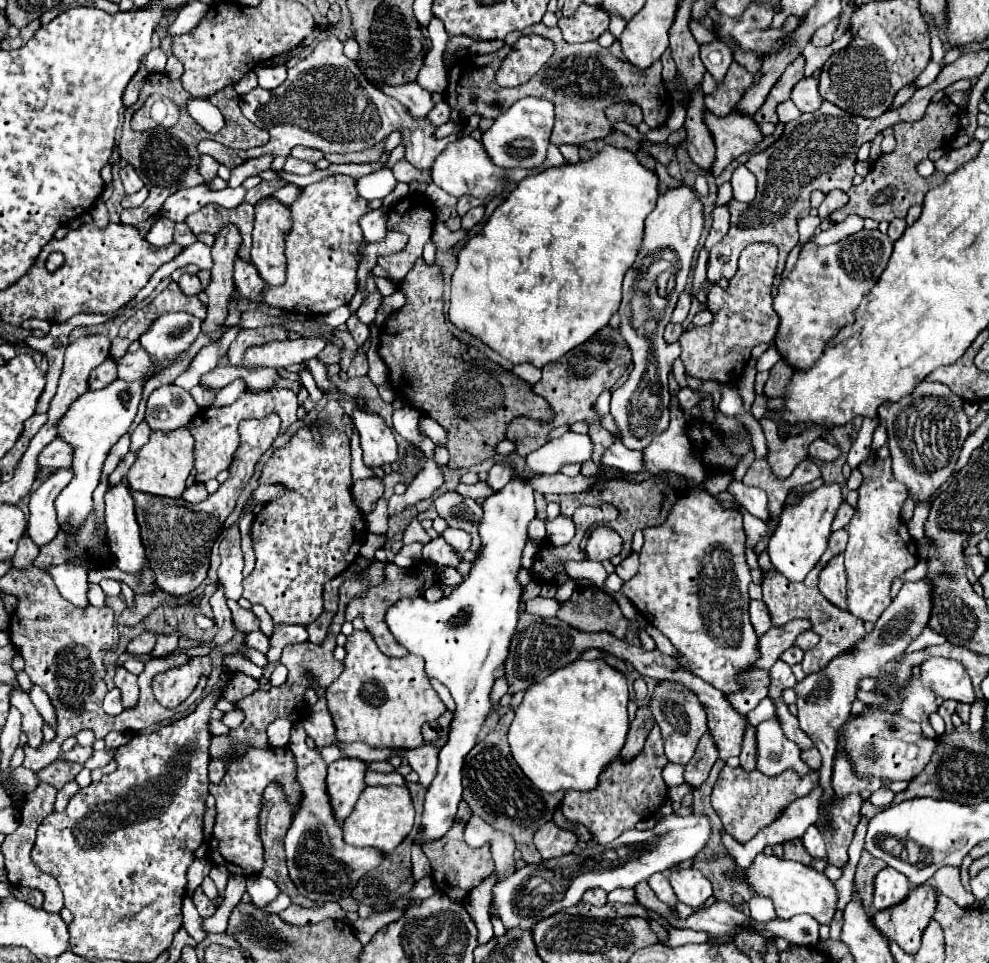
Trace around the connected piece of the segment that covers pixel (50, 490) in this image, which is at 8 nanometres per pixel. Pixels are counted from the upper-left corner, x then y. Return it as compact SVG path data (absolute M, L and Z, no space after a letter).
M59 468L55 470L33 494L29 502L29 526L27 526L27 536L37 544L45 546L51 542L57 532L59 524L55 522L55 498L57 494L71 482L73 470L71 468Z

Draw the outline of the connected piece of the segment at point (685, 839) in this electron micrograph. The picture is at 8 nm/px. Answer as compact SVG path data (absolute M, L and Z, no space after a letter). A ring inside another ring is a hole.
M705 814L661 816L651 830L627 830L609 844L589 844L585 850L517 870L511 878L495 884L493 908L497 908L497 914L507 930L515 926L533 928L549 914L577 904L583 892L589 888L603 888L607 892L615 888L635 888L639 882L649 880L649 876L655 872L667 872L675 864L693 860L707 846L711 834L711 818ZM633 846L643 846L643 854L633 858Z

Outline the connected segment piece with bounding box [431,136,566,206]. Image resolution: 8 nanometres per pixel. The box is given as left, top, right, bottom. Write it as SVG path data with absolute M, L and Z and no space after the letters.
M471 136L465 138L457 138L455 142L451 142L435 160L433 170L431 170L431 178L433 184L437 184L439 188L443 188L447 194L459 198L463 194L475 196L479 200L483 200L483 206L487 206L489 202L495 200L495 196L505 196L509 192L509 186L523 180L525 176L533 174L533 172L541 172L545 168L553 166L561 166L566 163L565 158L561 154L559 147L550 143L547 150L545 164L535 168L535 170L501 170L499 166L493 166L493 162L489 162L489 156L485 154L485 148L481 146L481 142L473 140Z

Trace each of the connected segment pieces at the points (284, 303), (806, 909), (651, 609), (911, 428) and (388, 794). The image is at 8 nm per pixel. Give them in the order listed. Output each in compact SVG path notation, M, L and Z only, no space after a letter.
M331 174L305 186L293 206L289 206L293 226L289 234L285 234L287 280L281 286L265 284L261 294L263 302L285 312L307 316L329 314L331 310L349 304L357 292L359 250L365 242L359 220L369 210L369 200L357 194L357 184L351 176Z
M757 854L753 864L745 870L741 870L743 880L751 888L755 896L769 898L775 904L775 912L779 918L793 918L797 914L811 914L817 918L821 924L829 924L835 914L835 904L837 904L837 892L833 882L817 872L813 866L805 866L801 862L785 860L779 856L767 856L767 854Z
M697 488L697 490L691 490L689 494L681 496L671 514L667 516L667 520L661 524L661 526L651 526L651 528L645 528L643 530L643 536L645 536L645 544L641 548L641 564L639 564L639 572L621 586L621 594L625 598L629 598L637 610L641 610L641 614L645 616L647 622L651 622L655 628L659 628L669 640L671 644L681 652L681 658L679 658L679 664L685 666L687 670L691 670L695 676L703 678L705 682L709 682L711 686L719 688L721 692L733 692L733 690L739 690L741 688L741 682L737 680L737 672L745 670L755 658L757 658L757 634L749 622L749 594L747 594L747 586L751 584L751 572L749 572L749 566L745 562L745 534L743 534L743 524L741 524L741 514L733 508L725 508L721 506L713 496L709 496L705 490Z
M923 380L901 402L883 402L877 410L887 428L887 446L891 450L893 474L907 486L909 494L917 502L929 502L933 494L953 476L953 466L961 454L965 438L969 436L969 424L961 404L963 398L955 396L945 384Z
M367 786L359 796L353 812L343 822L343 840L351 846L371 846L381 852L393 852L411 832L415 824L415 808L411 794L401 786Z

